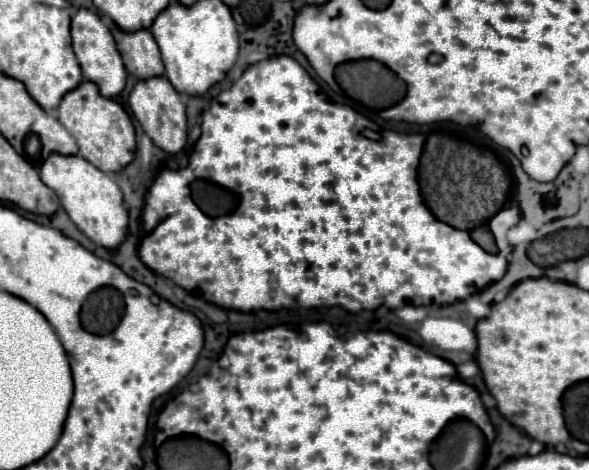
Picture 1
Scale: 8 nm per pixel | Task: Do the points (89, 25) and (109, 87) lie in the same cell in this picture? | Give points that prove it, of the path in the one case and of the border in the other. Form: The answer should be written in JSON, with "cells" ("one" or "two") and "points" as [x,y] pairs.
{"cells":"one","points":[[101,29],[116,63]]}

